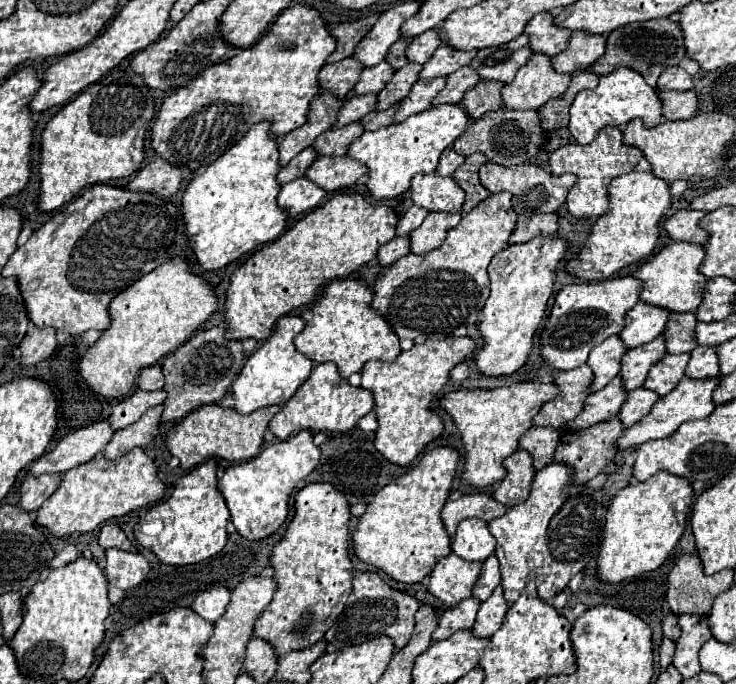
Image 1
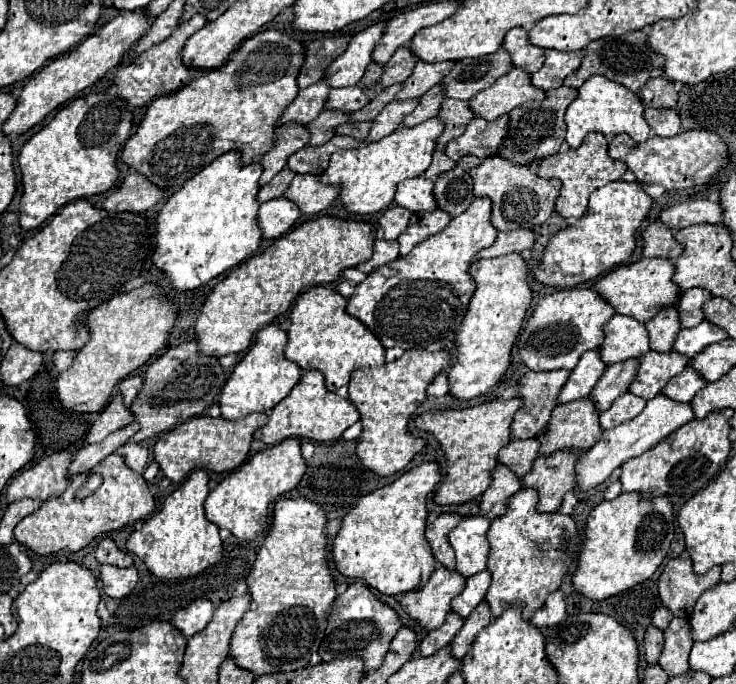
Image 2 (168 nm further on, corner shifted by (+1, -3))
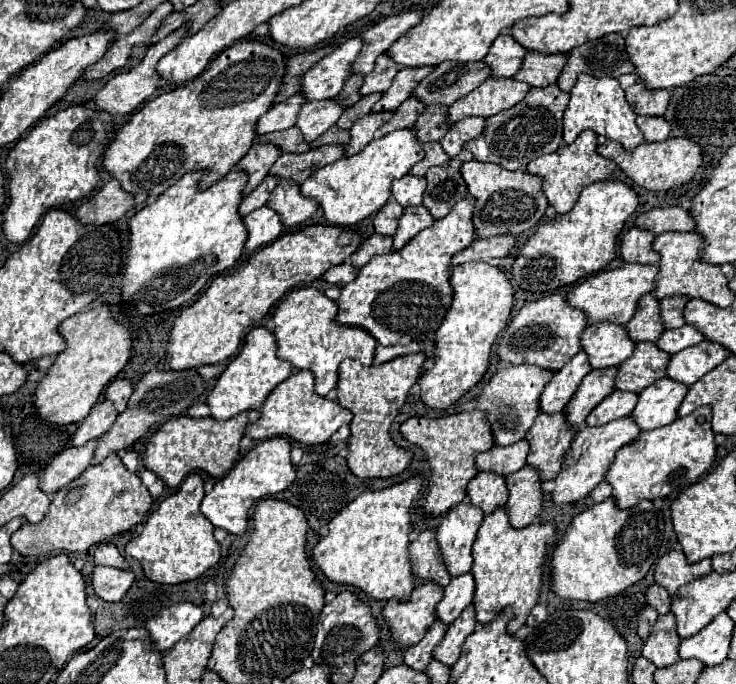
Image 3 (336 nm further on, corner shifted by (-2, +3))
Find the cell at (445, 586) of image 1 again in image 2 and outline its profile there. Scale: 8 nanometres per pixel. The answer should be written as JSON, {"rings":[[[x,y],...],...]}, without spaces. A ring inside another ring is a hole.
{"rings":[[[438,566],[428,582],[412,592],[406,592],[400,604],[424,626],[424,630],[434,630],[446,622],[450,602],[458,596],[462,586],[466,586],[466,578],[458,578],[456,570],[442,570],[442,566]]]}

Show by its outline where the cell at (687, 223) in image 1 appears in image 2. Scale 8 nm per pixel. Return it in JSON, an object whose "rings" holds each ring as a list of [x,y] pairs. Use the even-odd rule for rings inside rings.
{"rings":[[[652,222],[644,230],[644,256],[662,256],[676,260],[678,254],[682,254],[682,246],[674,242],[674,230],[666,226],[664,222]]]}

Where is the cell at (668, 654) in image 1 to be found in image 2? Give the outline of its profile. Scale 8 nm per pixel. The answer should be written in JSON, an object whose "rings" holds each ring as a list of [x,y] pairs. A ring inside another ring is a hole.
{"rings":[[[648,626],[646,638],[644,638],[644,648],[646,648],[646,660],[650,666],[658,664],[658,654],[662,652],[662,642],[664,642],[664,632],[658,630],[656,626]]]}

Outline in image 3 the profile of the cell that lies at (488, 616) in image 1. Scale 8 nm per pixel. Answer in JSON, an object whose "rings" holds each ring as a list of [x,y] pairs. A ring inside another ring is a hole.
{"rings":[[[473,606],[465,608],[461,612],[461,616],[447,628],[441,644],[433,650],[433,658],[439,660],[441,664],[453,666],[457,662],[457,656],[461,654],[461,646],[465,642],[465,638],[475,630],[477,620],[475,620],[475,612]]]}

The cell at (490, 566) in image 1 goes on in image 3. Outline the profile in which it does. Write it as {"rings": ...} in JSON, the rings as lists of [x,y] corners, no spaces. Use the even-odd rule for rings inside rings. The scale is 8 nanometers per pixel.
{"rings":[[[471,574],[453,576],[449,584],[443,588],[443,598],[435,608],[435,620],[451,624],[463,612],[463,608],[471,604],[473,590],[475,590],[475,580]]]}

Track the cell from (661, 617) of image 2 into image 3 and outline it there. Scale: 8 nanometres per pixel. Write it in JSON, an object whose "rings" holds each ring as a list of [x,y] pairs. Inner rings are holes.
{"rings":[[[651,584],[651,586],[647,588],[645,598],[647,598],[647,604],[653,606],[659,614],[669,612],[669,594],[667,594],[667,590],[661,588],[659,584]]]}

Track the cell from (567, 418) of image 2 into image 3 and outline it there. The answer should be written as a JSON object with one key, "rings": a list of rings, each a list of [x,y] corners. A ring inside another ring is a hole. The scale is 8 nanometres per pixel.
{"rings":[[[563,412],[539,414],[525,436],[531,446],[527,464],[539,472],[541,482],[555,480],[561,470],[561,458],[571,446],[575,430],[565,422],[567,418]]]}

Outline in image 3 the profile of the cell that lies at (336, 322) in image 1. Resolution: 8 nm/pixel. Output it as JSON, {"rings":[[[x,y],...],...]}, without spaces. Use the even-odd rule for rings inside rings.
{"rings":[[[293,288],[289,290],[283,300],[277,304],[273,312],[273,336],[277,342],[277,356],[281,360],[291,362],[293,368],[311,370],[315,376],[315,392],[325,396],[337,384],[337,368],[345,358],[353,358],[363,366],[371,366],[375,354],[375,340],[367,336],[361,328],[343,328],[335,322],[337,304],[329,300],[317,288]]]}

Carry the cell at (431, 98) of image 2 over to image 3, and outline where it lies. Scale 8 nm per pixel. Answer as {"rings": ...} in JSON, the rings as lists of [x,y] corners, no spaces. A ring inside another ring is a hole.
{"rings":[[[409,98],[405,100],[395,112],[393,112],[393,118],[389,122],[385,122],[381,128],[379,128],[379,136],[385,136],[389,132],[395,132],[395,130],[403,130],[403,128],[411,128],[417,120],[417,116],[425,110],[425,106],[421,104],[421,100],[417,98]]]}

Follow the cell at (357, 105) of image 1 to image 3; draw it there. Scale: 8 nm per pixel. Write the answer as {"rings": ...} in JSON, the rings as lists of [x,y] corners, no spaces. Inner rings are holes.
{"rings":[[[293,126],[289,130],[281,130],[281,132],[275,132],[275,134],[269,134],[269,136],[259,136],[255,138],[255,142],[271,142],[273,146],[277,146],[281,152],[293,152],[293,154],[301,154],[305,150],[309,150],[309,144],[303,142],[303,136],[301,132]]]}

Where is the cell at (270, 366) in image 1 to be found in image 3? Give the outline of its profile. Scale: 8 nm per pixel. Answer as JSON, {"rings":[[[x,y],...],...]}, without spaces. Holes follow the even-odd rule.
{"rings":[[[251,328],[245,336],[245,344],[241,352],[231,360],[225,372],[217,378],[217,384],[207,394],[207,406],[211,410],[211,418],[229,420],[231,416],[243,410],[259,410],[271,390],[291,376],[291,364],[277,358],[275,336],[265,328]]]}

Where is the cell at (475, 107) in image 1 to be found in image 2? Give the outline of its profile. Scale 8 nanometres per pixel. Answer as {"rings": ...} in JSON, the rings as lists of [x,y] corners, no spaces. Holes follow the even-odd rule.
{"rings":[[[446,98],[442,102],[442,110],[438,118],[444,122],[444,132],[438,138],[438,144],[446,144],[452,138],[458,138],[464,134],[466,126],[474,118],[474,112],[468,106],[468,100],[456,100],[456,98]]]}

